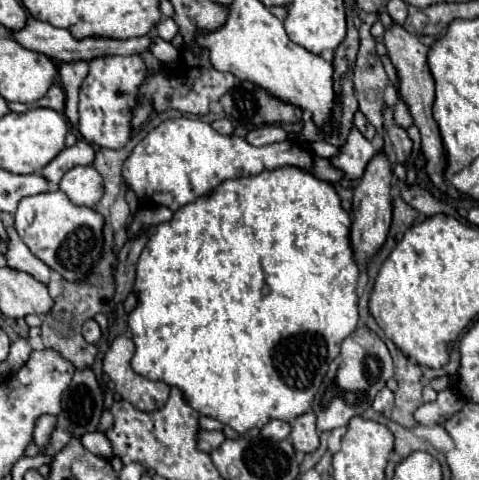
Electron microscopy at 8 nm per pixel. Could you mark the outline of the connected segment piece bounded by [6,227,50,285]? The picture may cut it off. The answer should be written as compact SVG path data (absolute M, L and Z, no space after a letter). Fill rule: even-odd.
M8 227L8 237L10 237L10 243L8 243L8 255L6 255L6 261L8 261L8 267L12 269L18 269L18 271L24 271L24 273L30 273L34 279L38 279L40 283L48 285L50 283L50 267L46 263L42 263L40 259L36 259L30 249L22 243L22 239L16 235L14 227Z

